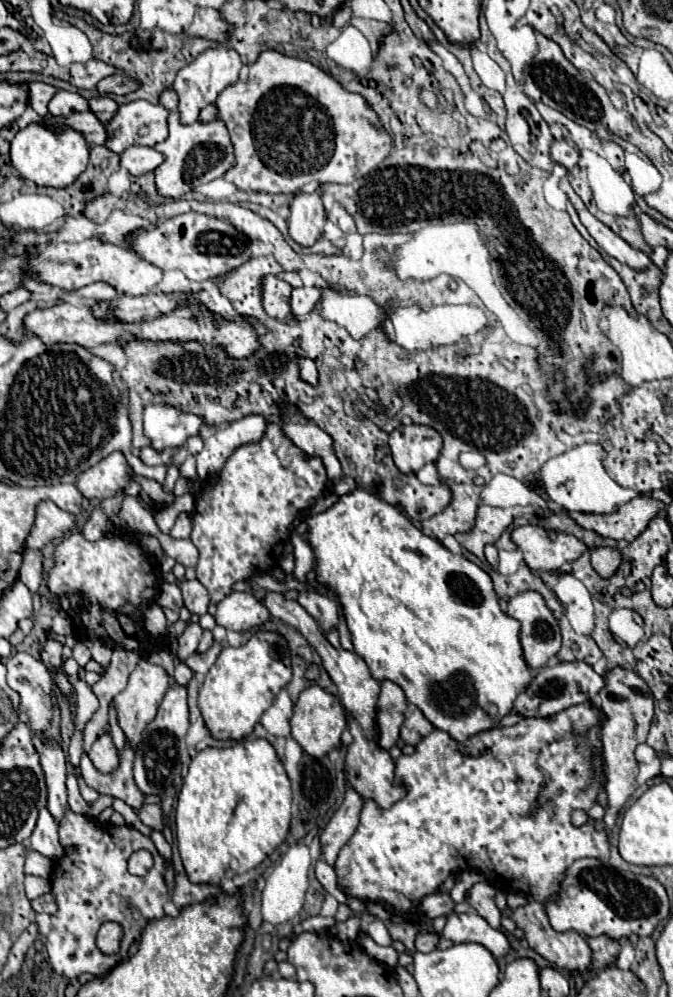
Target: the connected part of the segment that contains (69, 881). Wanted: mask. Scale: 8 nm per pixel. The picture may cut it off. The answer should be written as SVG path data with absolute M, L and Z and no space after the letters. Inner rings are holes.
M71 809L65 811L65 815L59 821L59 841L65 851L59 859L53 861L53 873L51 873L51 893L55 897L57 903L57 913L51 917L53 929L47 935L47 955L51 961L51 967L55 973L63 975L63 977L79 977L81 973L93 973L97 977L109 973L109 969L113 969L113 965L117 965L121 959L127 957L127 949L129 945L141 935L141 931L145 929L145 925L151 919L161 919L163 913L163 905L165 901L169 901L169 889L165 883L165 869L167 863L165 859L157 853L153 841L139 833L137 829L129 827L129 825L107 825L107 823L99 823L89 815L79 815L73 813ZM137 849L147 849L153 855L153 867L149 869L149 873L145 877L135 877L127 871L127 859L133 851ZM107 921L119 923L123 929L123 939L121 939L121 949L115 955L103 955L95 943L95 931L99 931L99 927Z

